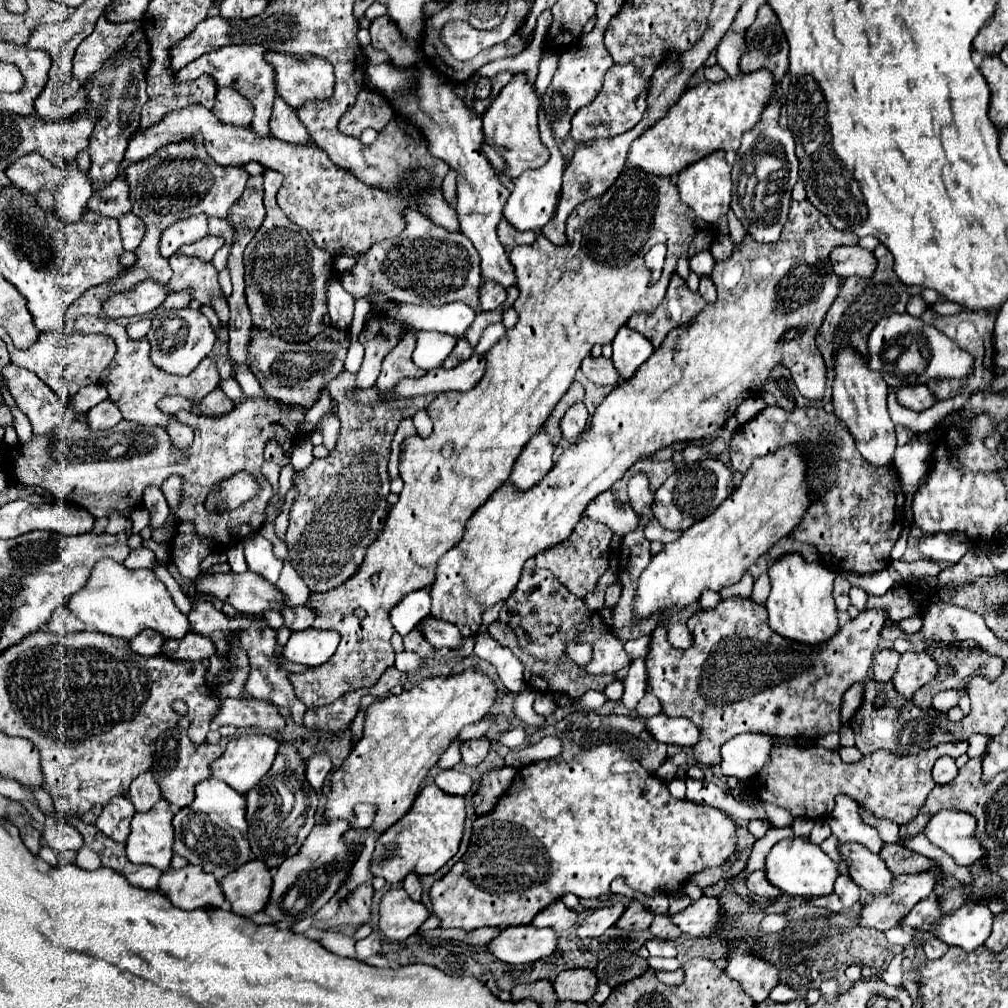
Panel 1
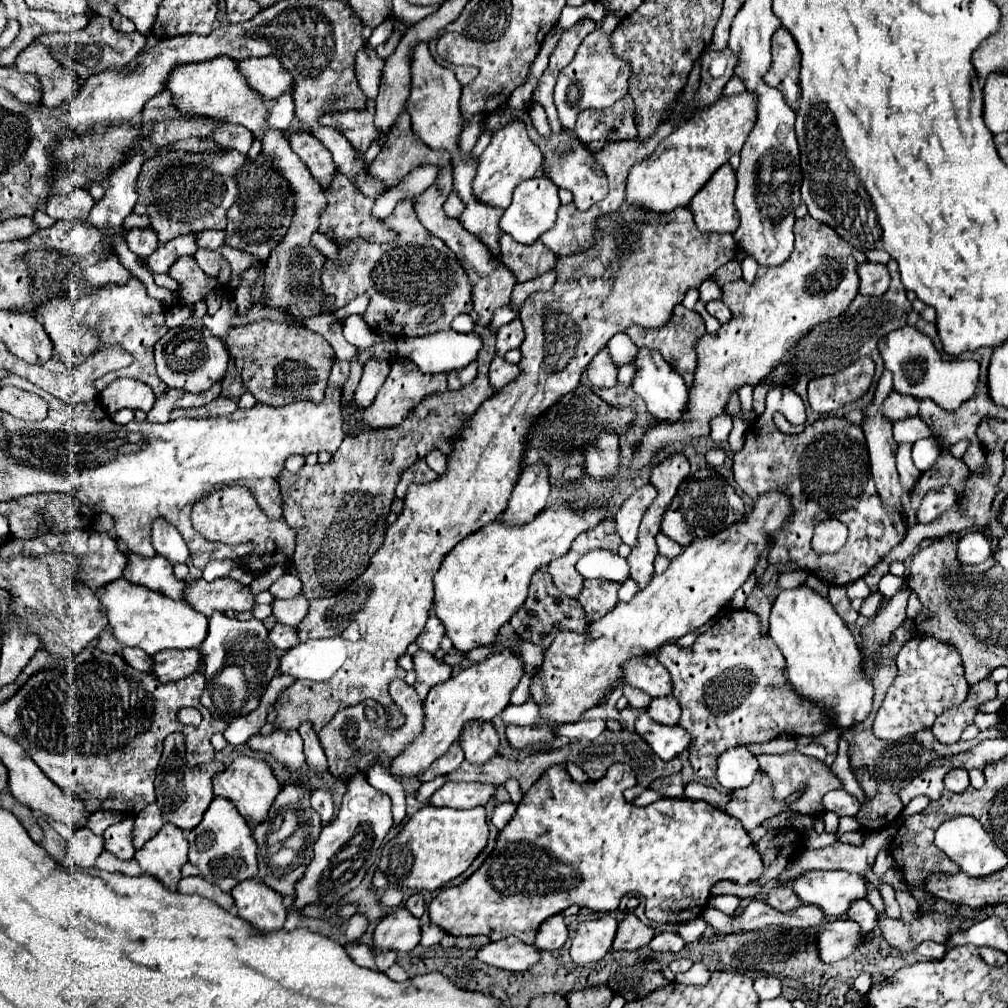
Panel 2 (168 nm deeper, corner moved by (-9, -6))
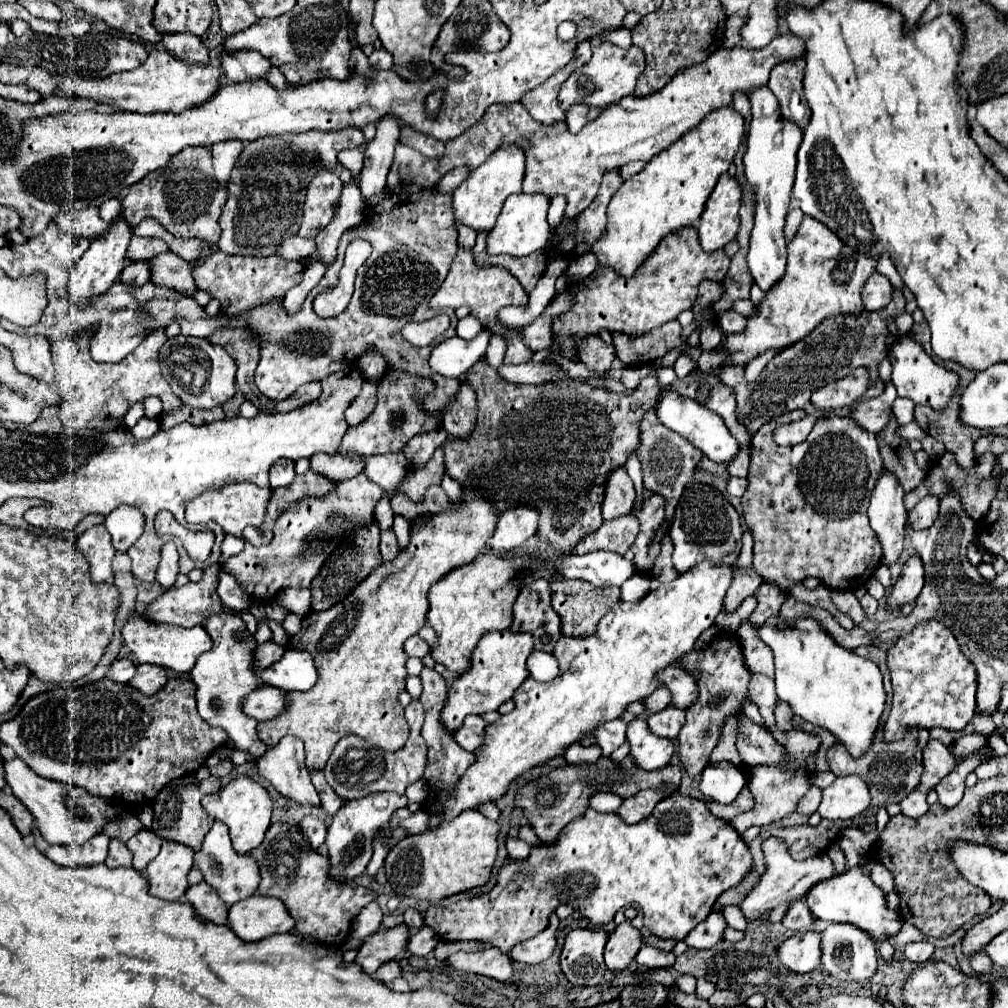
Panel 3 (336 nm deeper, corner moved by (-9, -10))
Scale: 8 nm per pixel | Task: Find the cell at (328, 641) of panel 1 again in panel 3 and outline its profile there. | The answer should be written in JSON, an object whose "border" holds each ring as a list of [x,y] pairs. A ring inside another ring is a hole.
{"border":[[[286,649],[284,657],[260,673],[264,685],[282,691],[308,691],[318,681],[318,669],[308,651]]]}

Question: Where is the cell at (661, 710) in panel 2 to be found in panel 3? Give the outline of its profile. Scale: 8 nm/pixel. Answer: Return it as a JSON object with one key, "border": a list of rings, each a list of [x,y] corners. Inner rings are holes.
{"border":[[[668,705],[666,709],[648,717],[648,727],[652,727],[652,733],[656,733],[658,737],[676,739],[678,731],[684,725],[684,717],[686,717],[686,713],[682,709]]]}

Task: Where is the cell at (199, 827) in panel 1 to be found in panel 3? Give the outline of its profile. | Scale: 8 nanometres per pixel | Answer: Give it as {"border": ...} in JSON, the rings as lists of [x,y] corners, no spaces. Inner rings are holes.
{"border":[[[214,821],[212,829],[206,833],[202,847],[194,853],[194,867],[198,867],[204,875],[204,881],[220,893],[220,899],[230,907],[240,899],[246,899],[256,893],[260,885],[260,869],[258,863],[250,857],[250,853],[238,853],[232,847],[232,839],[228,827],[222,821]]]}

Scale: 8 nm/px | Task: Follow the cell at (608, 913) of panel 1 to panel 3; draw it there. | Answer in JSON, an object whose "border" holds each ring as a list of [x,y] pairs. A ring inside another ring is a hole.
{"border":[[[572,929],[566,935],[560,965],[572,985],[598,985],[602,981],[606,973],[602,955],[606,941],[606,929]]]}

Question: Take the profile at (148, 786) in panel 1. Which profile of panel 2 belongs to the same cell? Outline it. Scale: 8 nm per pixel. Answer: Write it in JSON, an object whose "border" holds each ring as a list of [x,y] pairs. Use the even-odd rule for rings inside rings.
{"border":[[[150,803],[146,805],[138,815],[136,815],[136,821],[134,821],[134,849],[142,849],[142,845],[154,837],[160,827],[164,825],[162,821],[162,815],[160,815],[160,809],[156,803]]]}

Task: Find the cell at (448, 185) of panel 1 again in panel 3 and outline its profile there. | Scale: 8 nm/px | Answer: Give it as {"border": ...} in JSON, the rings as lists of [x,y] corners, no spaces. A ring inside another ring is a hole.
{"border":[[[456,223],[456,231],[458,231],[458,243],[462,247],[474,247],[476,241],[476,231],[464,223]]]}

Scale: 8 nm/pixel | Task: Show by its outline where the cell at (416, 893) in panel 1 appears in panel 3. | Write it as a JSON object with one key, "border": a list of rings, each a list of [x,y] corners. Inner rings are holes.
{"border":[[[412,907],[404,911],[404,923],[406,923],[410,929],[420,929],[420,927],[424,925],[422,915],[420,915],[416,909],[412,909]]]}

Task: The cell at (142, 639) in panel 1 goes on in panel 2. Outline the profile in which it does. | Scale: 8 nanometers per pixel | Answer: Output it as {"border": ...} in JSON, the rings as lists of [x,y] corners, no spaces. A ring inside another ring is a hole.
{"border":[[[122,649],[122,653],[120,653],[122,657],[124,657],[124,661],[128,663],[128,665],[132,665],[132,669],[136,669],[136,671],[150,671],[152,669],[152,659],[144,653],[144,651],[140,651],[140,649]]]}

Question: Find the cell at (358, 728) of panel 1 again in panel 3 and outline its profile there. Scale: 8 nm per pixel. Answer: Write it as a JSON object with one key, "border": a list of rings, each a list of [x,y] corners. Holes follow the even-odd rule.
{"border":[[[370,793],[362,799],[344,801],[340,811],[334,815],[332,825],[328,827],[328,837],[326,837],[328,859],[330,859],[328,875],[338,883],[352,883],[358,875],[362,875],[368,861],[372,859],[374,835],[390,821],[396,809],[406,805],[408,805],[408,799],[396,793]]]}

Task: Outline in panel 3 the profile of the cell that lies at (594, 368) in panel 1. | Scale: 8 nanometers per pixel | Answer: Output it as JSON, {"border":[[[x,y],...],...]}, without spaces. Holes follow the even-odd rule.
{"border":[[[588,337],[584,345],[580,345],[578,359],[596,375],[606,375],[614,361],[614,347],[606,345],[600,337]]]}

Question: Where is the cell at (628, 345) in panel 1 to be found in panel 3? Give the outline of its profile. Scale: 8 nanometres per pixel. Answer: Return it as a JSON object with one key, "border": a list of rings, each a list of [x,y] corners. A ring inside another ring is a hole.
{"border":[[[664,391],[658,399],[658,407],[656,407],[656,415],[662,421],[662,425],[666,425],[668,429],[680,433],[682,437],[686,437],[694,447],[698,447],[704,455],[708,455],[712,461],[716,463],[726,463],[732,461],[734,455],[738,453],[738,443],[732,437],[732,433],[728,431],[728,427],[724,425],[724,419],[708,409],[704,409],[700,403],[682,397],[680,393],[674,391]]]}

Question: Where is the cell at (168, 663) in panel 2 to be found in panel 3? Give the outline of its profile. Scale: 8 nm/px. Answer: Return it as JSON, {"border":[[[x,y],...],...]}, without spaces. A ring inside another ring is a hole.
{"border":[[[144,663],[144,665],[138,665],[138,673],[130,685],[140,689],[144,695],[154,695],[166,685],[166,681],[168,681],[168,671],[164,667]]]}

